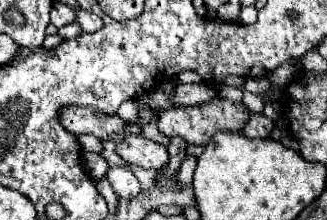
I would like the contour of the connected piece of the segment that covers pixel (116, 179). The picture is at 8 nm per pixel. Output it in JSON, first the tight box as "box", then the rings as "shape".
{"box":[104,165,140,199],"shape":[[[118,165],[118,167],[110,167],[104,175],[108,179],[108,183],[112,185],[114,193],[120,197],[120,199],[134,199],[138,193],[140,193],[140,181],[136,179],[136,175],[132,173],[130,167],[126,165]]]}

